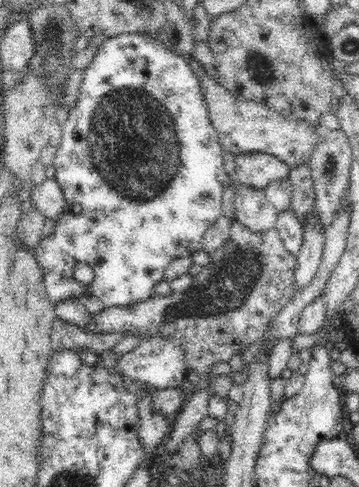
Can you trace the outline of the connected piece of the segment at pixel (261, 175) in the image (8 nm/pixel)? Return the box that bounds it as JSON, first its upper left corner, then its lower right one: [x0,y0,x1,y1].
[234,153,290,189]

